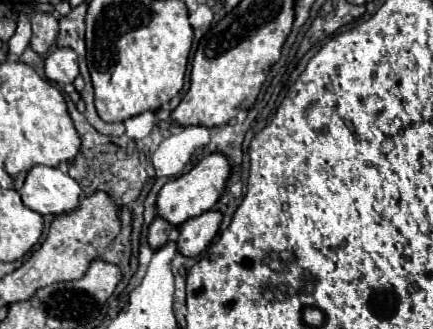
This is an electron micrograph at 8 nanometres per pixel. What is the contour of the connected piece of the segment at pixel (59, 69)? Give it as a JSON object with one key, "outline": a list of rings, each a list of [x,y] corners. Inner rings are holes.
{"outline":[[[55,47],[45,59],[45,75],[49,81],[59,85],[73,83],[79,75],[77,53],[69,47]]]}

